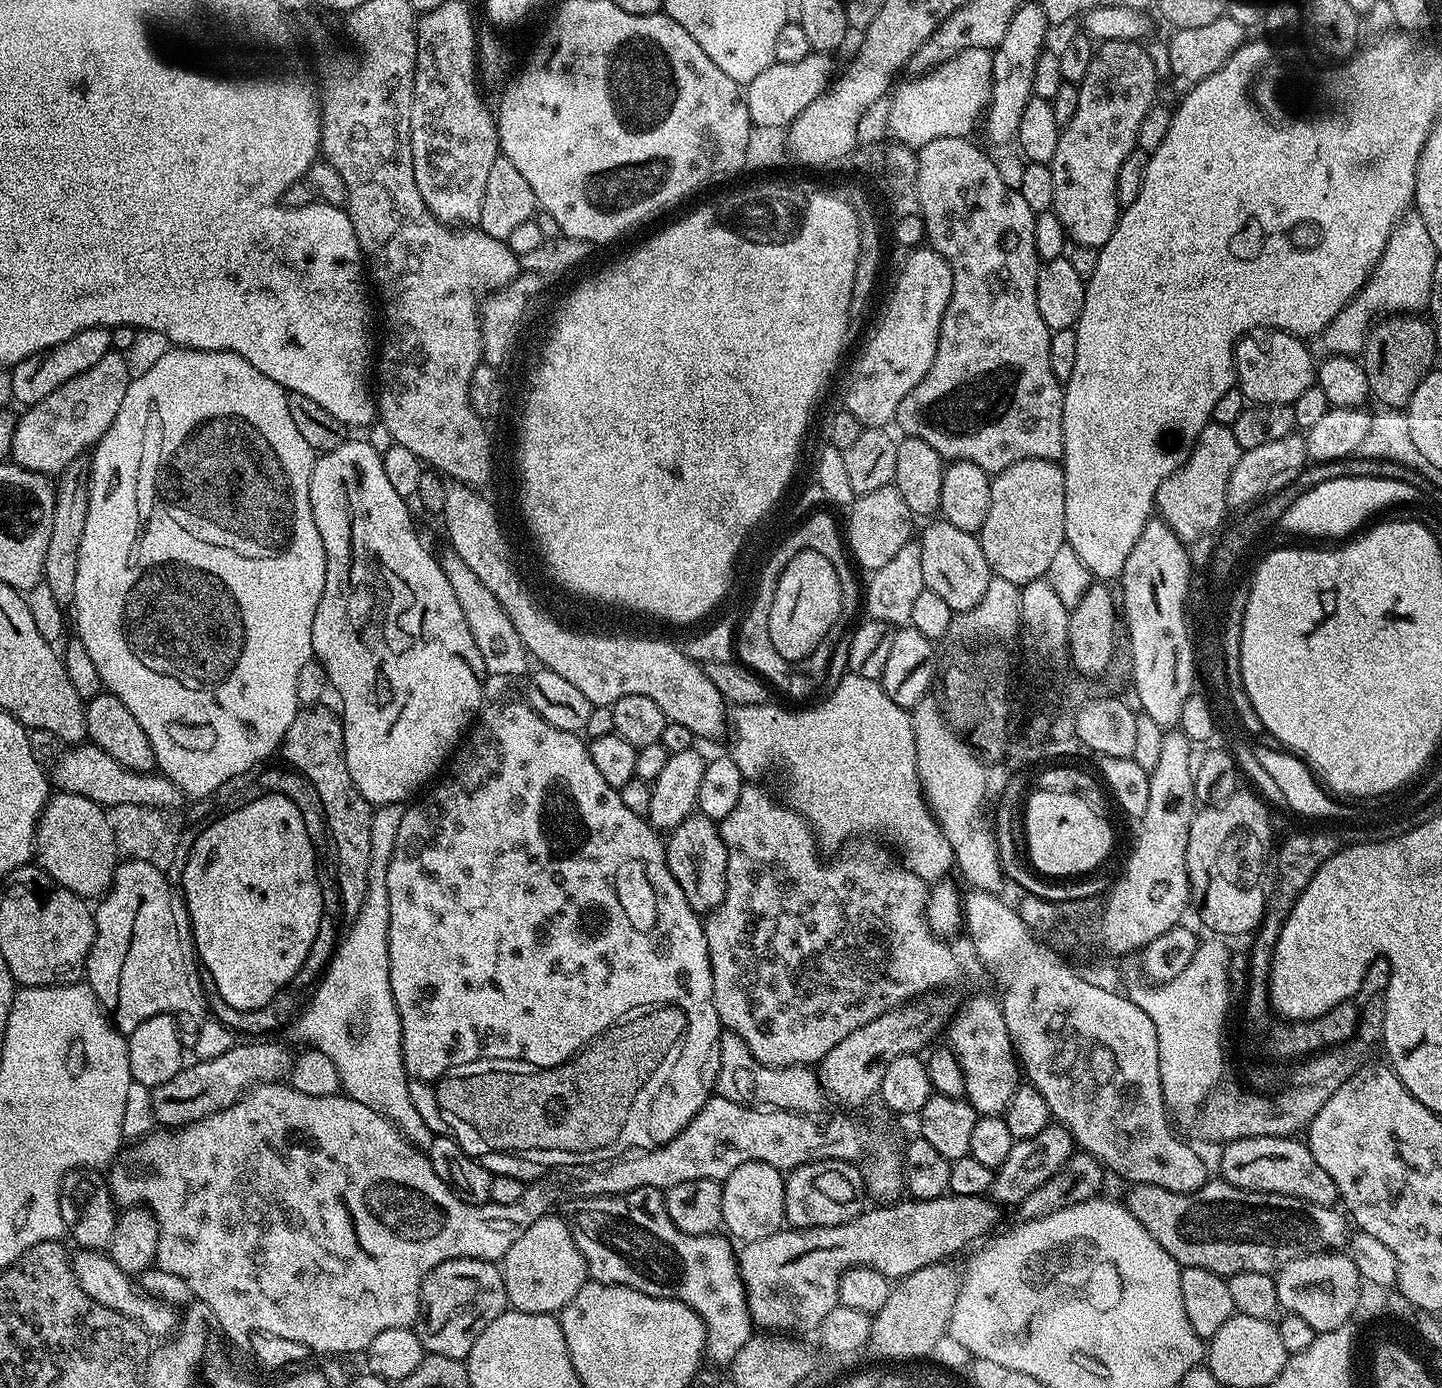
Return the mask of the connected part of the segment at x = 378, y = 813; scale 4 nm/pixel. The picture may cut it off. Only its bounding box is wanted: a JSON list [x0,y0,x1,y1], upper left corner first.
[282,804,434,1150]

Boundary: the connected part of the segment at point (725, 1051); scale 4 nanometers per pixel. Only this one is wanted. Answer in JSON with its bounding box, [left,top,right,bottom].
[715,1030,822,1113]

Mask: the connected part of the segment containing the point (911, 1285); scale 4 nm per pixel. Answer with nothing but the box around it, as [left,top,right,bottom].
[867,1262,961,1362]

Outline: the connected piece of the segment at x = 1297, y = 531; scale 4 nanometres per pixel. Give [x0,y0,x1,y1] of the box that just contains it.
[1278,478,1421,538]

